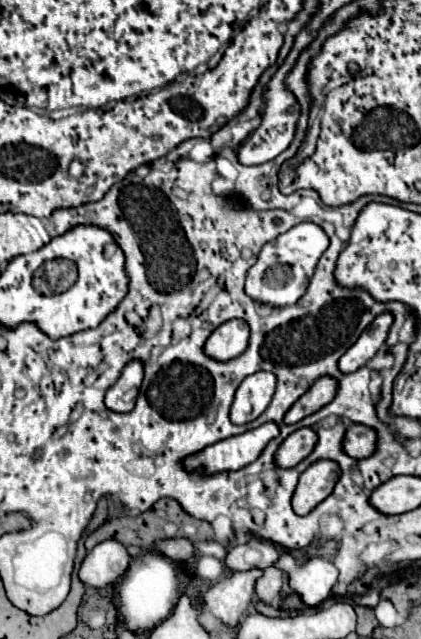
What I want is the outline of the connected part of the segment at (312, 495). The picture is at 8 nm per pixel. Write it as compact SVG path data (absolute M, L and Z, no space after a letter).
M322 459L318 463L312 463L302 475L300 483L292 497L292 507L298 515L306 515L312 511L322 499L326 499L332 489L336 487L340 479L340 467L338 463L330 459Z

